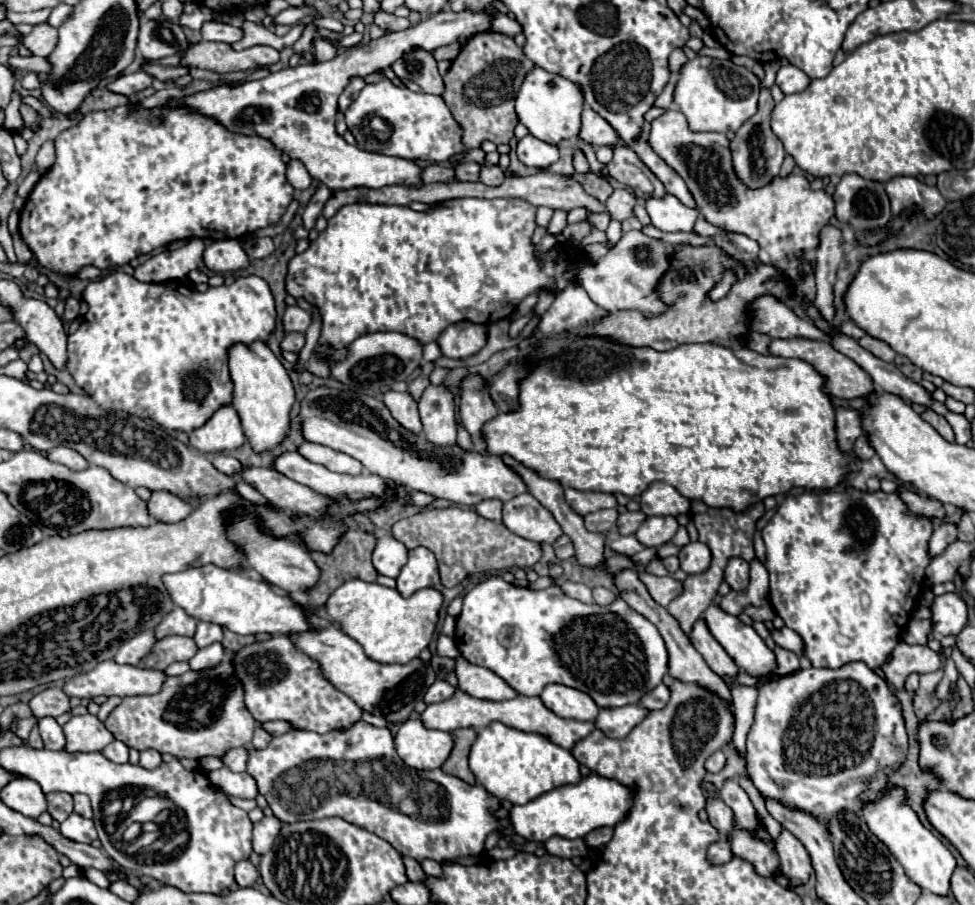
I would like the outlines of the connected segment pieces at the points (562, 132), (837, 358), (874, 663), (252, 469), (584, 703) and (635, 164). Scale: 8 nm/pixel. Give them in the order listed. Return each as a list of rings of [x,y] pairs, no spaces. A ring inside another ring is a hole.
[[[536,66],[520,86],[520,92],[516,98],[516,116],[530,130],[532,136],[560,148],[562,140],[568,140],[580,134],[582,106],[584,106],[584,96],[578,90],[578,86],[574,86],[570,80],[558,74],[546,72]]]
[[[788,338],[788,340],[774,340],[770,344],[770,352],[774,356],[782,358],[802,358],[808,364],[812,364],[820,374],[828,378],[826,390],[834,398],[842,400],[854,400],[854,398],[870,398],[874,394],[874,380],[848,356],[838,352],[830,342],[820,342],[820,340],[808,340],[808,338]]]
[[[846,488],[842,492],[826,492],[820,496],[788,496],[788,498],[784,498],[784,502],[778,506],[776,514],[772,516],[772,520],[762,530],[762,538],[766,544],[766,570],[770,574],[770,604],[774,606],[774,612],[786,622],[786,626],[802,636],[802,640],[806,644],[804,656],[810,660],[812,666],[838,668],[838,666],[842,666],[846,662],[854,662],[854,660],[860,660],[870,668],[880,668],[884,664],[886,656],[900,642],[900,632],[908,624],[912,608],[916,606],[916,602],[920,598],[924,570],[930,564],[928,540],[932,536],[932,530],[934,530],[932,522],[928,518],[910,514],[896,492],[886,494],[886,492],[878,490],[874,494],[868,494],[868,492],[860,492],[854,488]]]
[[[242,464],[242,470],[236,476],[246,480],[270,504],[274,504],[282,510],[322,516],[326,506],[332,502],[332,498],[322,496],[322,494],[310,490],[308,486],[292,482],[284,474],[278,474],[276,470],[270,470],[270,468],[256,468],[256,466]]]
[[[548,684],[544,688],[544,692],[540,694],[540,698],[542,698],[544,706],[550,708],[560,718],[594,722],[598,716],[598,710],[600,710],[588,694],[584,694],[576,688],[562,686],[562,684]]]
[[[616,146],[614,148],[614,158],[608,162],[606,168],[616,182],[632,188],[632,192],[638,198],[650,198],[650,196],[666,194],[662,182],[642,164],[642,160],[628,146]],[[644,184],[648,186],[646,192],[644,192]]]

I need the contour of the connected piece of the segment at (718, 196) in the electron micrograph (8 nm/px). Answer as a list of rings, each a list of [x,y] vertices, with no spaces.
[[[666,110],[664,116],[656,118],[652,122],[652,130],[650,130],[650,138],[648,138],[650,146],[654,148],[654,152],[670,166],[674,168],[680,178],[686,182],[690,194],[696,200],[696,208],[698,212],[714,226],[724,228],[728,232],[734,234],[744,234],[752,240],[756,240],[760,244],[762,250],[768,252],[772,262],[780,262],[782,266],[790,268],[794,266],[794,256],[798,250],[806,250],[810,252],[812,248],[818,246],[818,226],[826,226],[828,220],[834,216],[834,200],[824,192],[824,190],[812,190],[810,182],[806,180],[806,176],[802,174],[788,174],[784,178],[776,176],[770,184],[762,186],[762,188],[748,188],[738,174],[734,172],[734,164],[732,164],[732,150],[730,150],[730,140],[724,134],[718,132],[692,132],[688,128],[688,122],[684,118],[684,114],[680,110]]]

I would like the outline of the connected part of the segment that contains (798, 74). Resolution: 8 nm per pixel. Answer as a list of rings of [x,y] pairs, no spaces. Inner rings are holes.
[[[788,64],[788,66],[782,66],[778,70],[778,76],[776,76],[776,84],[780,86],[780,90],[784,94],[798,94],[802,90],[806,90],[810,86],[810,78],[796,66]]]

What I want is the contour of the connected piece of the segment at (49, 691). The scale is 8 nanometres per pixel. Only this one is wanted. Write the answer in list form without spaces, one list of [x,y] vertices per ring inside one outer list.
[[[52,686],[52,688],[46,688],[44,692],[36,694],[30,700],[30,708],[38,720],[46,718],[46,716],[58,718],[60,714],[66,714],[72,710],[68,696],[64,694],[64,690],[60,686]]]

